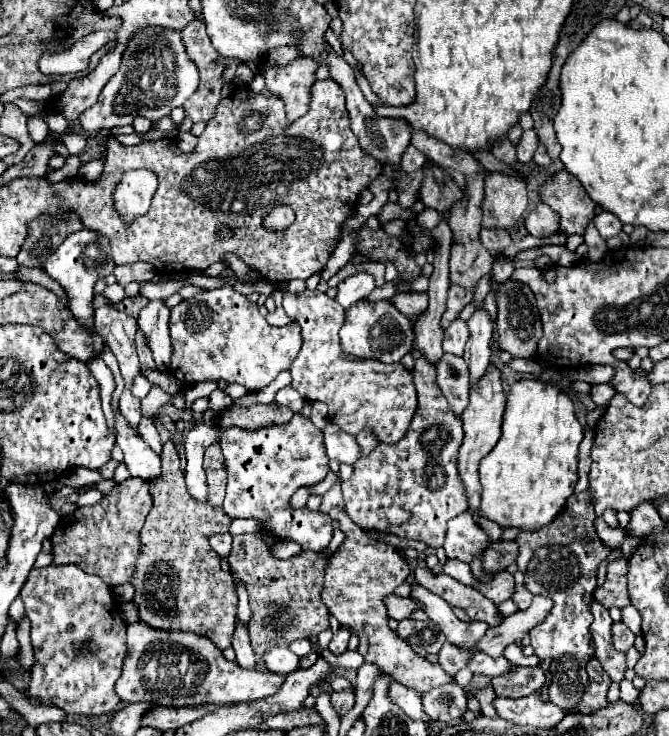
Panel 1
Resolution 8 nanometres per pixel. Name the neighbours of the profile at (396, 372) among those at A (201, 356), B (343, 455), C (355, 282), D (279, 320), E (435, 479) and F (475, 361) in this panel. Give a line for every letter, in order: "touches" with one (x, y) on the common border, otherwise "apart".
A: touches (301, 341)
B: touches (341, 428)
C: touches (339, 304)
D: touches (286, 313)
E: touches (413, 414)
F: apart

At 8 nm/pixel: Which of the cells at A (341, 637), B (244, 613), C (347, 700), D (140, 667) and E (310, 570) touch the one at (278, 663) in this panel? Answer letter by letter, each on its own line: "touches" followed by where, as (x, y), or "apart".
A: apart
B: apart
C: apart
D: touches (276, 673)
E: touches (273, 647)

